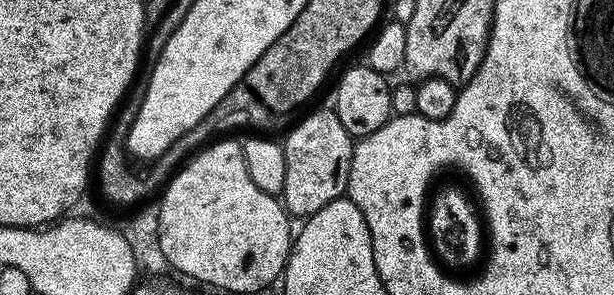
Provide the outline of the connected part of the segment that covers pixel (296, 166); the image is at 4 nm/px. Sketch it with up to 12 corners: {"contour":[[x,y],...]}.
{"contour":[[336,110],[283,139],[280,198],[308,217],[342,198],[355,139]]}

